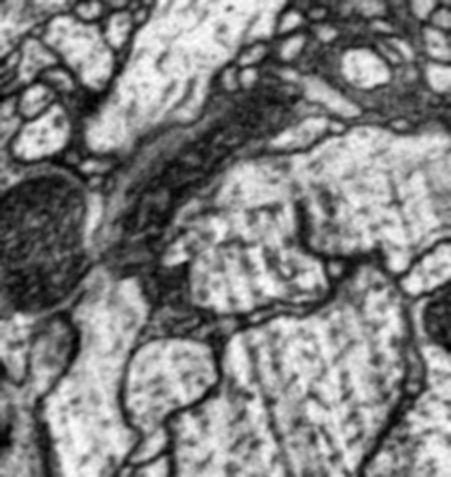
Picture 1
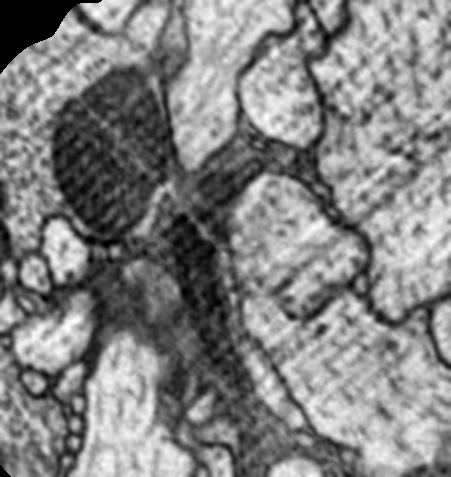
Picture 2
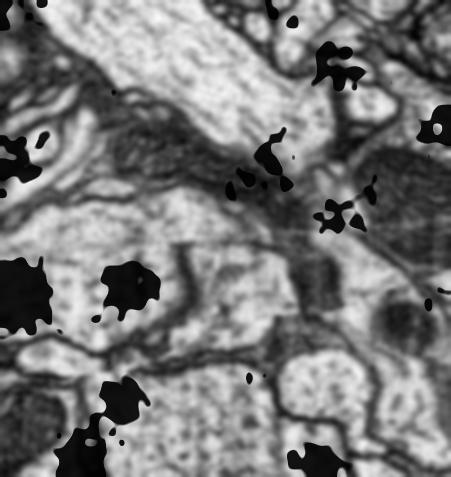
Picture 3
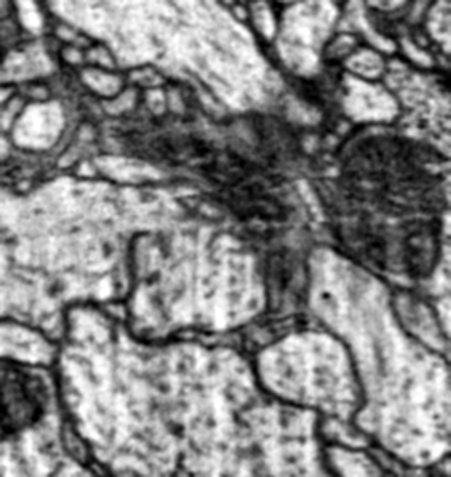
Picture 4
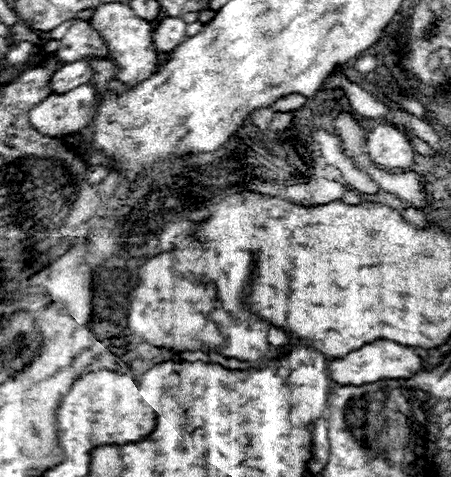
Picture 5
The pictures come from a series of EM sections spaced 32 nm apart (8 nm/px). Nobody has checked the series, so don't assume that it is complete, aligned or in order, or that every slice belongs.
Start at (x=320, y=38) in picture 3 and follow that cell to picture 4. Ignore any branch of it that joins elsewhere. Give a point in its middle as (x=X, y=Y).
(x=353, y=19)

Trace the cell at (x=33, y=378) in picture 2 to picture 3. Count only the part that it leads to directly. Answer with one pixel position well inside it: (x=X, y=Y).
(x=279, y=0)

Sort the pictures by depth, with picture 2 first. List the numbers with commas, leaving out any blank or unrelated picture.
2, 4, 1, 5, 3

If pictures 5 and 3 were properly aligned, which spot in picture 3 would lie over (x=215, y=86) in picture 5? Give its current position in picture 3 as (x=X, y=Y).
(x=213, y=80)

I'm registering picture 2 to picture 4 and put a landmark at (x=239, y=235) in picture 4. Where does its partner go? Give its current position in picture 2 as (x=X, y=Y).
(x=226, y=238)

